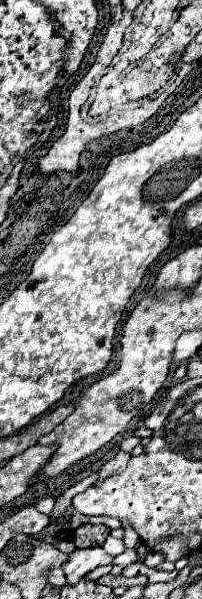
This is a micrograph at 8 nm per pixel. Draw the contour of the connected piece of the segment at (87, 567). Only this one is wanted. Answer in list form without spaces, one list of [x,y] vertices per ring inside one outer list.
[[[85,547],[75,549],[67,555],[67,561],[63,563],[63,571],[67,575],[67,583],[77,583],[81,577],[85,577],[89,571],[93,571],[99,565],[111,563],[113,557],[105,553],[103,547]]]

